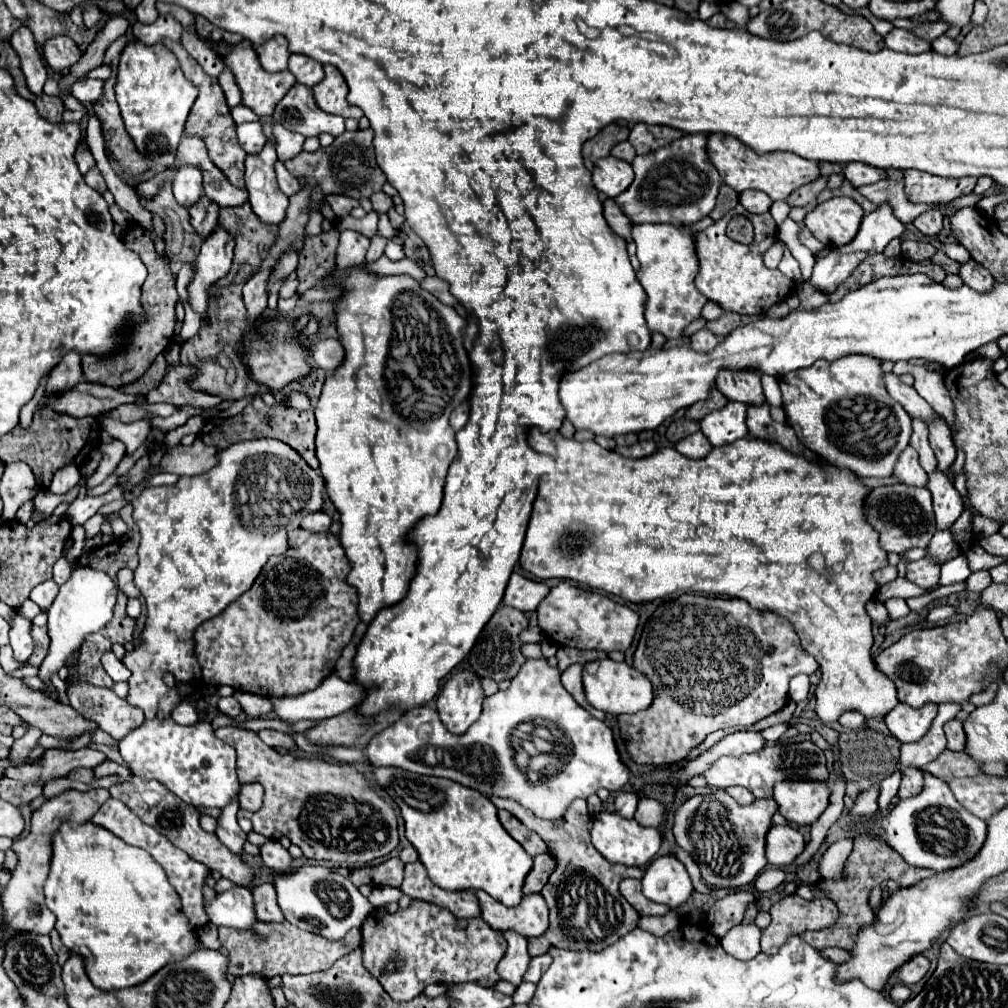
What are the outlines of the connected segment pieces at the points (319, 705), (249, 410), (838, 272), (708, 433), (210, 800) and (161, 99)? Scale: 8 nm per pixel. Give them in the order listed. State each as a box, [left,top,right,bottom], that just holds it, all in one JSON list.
[[271,673,363,725],[201,395,319,471],[809,203,905,295],[701,401,747,445],[117,717,241,809],[115,41,197,167]]

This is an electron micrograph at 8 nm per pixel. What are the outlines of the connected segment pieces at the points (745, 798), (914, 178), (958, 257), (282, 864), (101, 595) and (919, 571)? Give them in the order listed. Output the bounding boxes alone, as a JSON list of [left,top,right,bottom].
[[725,785,755,805],[903,171,977,203],[947,243,971,263],[261,841,293,875],[39,563,117,685],[907,557,941,589]]

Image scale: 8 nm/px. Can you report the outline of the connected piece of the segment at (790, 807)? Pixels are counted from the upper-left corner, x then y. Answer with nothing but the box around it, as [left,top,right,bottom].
[773,781,829,825]

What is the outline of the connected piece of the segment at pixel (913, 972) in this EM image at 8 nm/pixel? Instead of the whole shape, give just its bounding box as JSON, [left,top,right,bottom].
[897,955,929,985]

